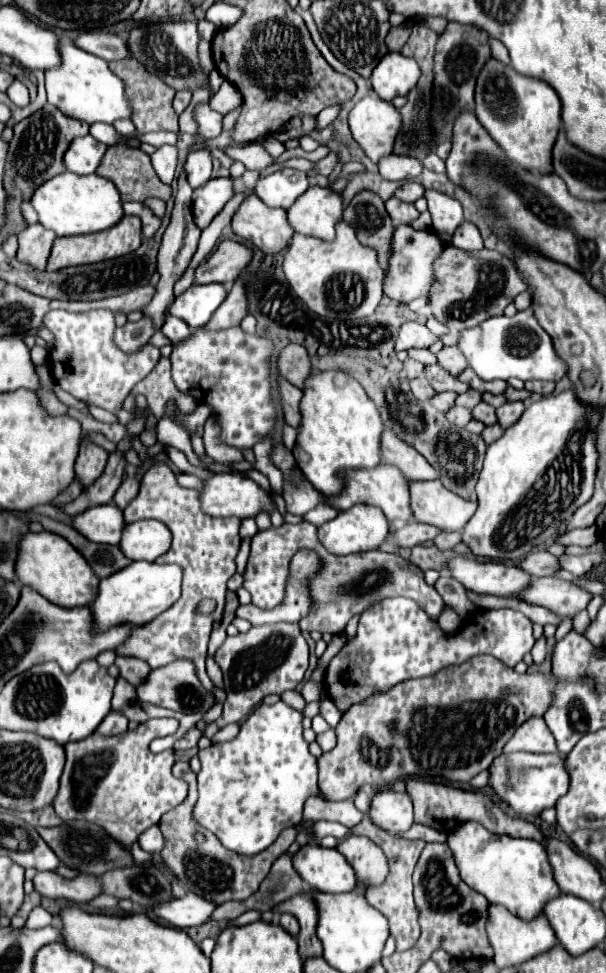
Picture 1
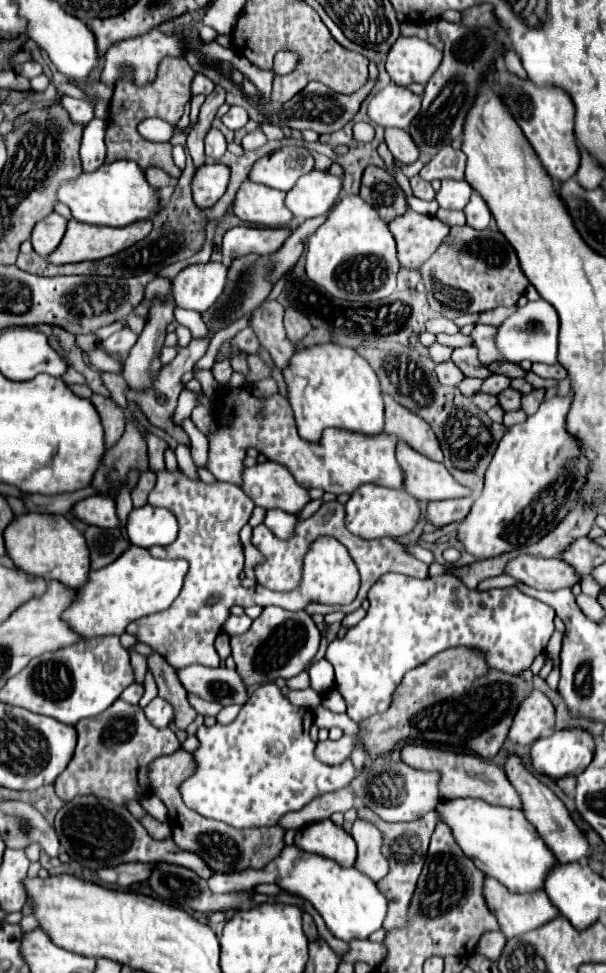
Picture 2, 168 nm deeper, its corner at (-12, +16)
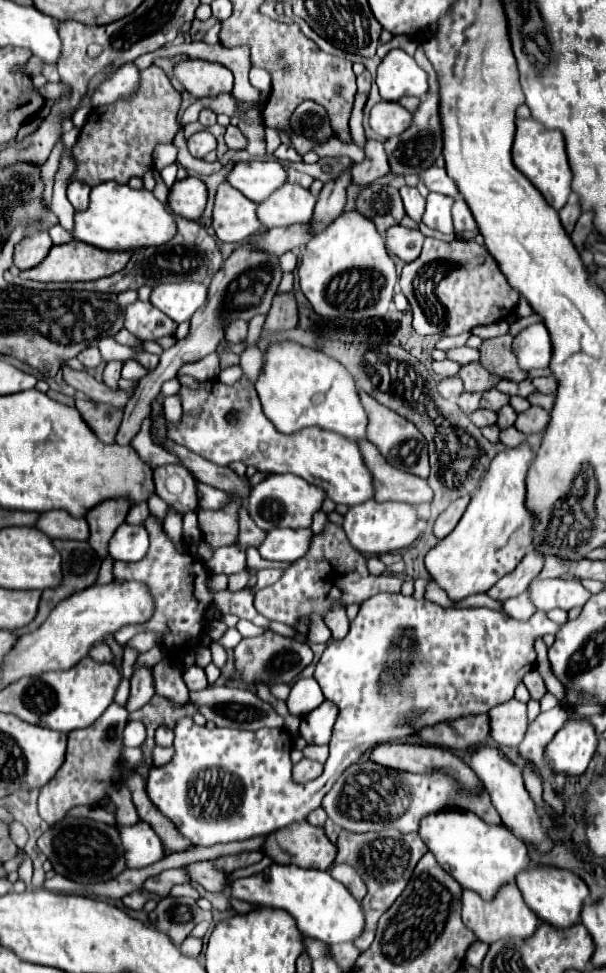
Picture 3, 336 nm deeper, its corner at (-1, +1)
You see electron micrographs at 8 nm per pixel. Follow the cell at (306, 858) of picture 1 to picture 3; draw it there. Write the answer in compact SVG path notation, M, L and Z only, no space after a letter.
M293 823L293 827L285 827L269 835L265 855L281 865L297 865L307 869L315 867L327 871L335 863L337 847L327 839L321 827Z

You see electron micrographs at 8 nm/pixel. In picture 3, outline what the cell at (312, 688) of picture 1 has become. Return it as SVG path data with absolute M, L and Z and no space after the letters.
M299 679L287 697L287 707L291 715L305 717L309 711L319 707L325 701L323 691L315 679Z

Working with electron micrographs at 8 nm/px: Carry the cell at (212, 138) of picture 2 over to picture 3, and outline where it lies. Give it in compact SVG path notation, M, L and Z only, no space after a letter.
M199 131L199 133L191 135L189 141L187 141L187 145L189 145L191 155L197 157L197 159L203 159L207 153L215 151L215 147L217 147L215 137L209 131Z

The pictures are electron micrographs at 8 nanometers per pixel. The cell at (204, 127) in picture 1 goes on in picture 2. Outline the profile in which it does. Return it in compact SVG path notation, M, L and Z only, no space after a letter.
M232 106L232 108L222 116L222 122L224 122L230 130L240 130L242 126L246 126L248 114L246 114L246 110L240 108L240 106Z

